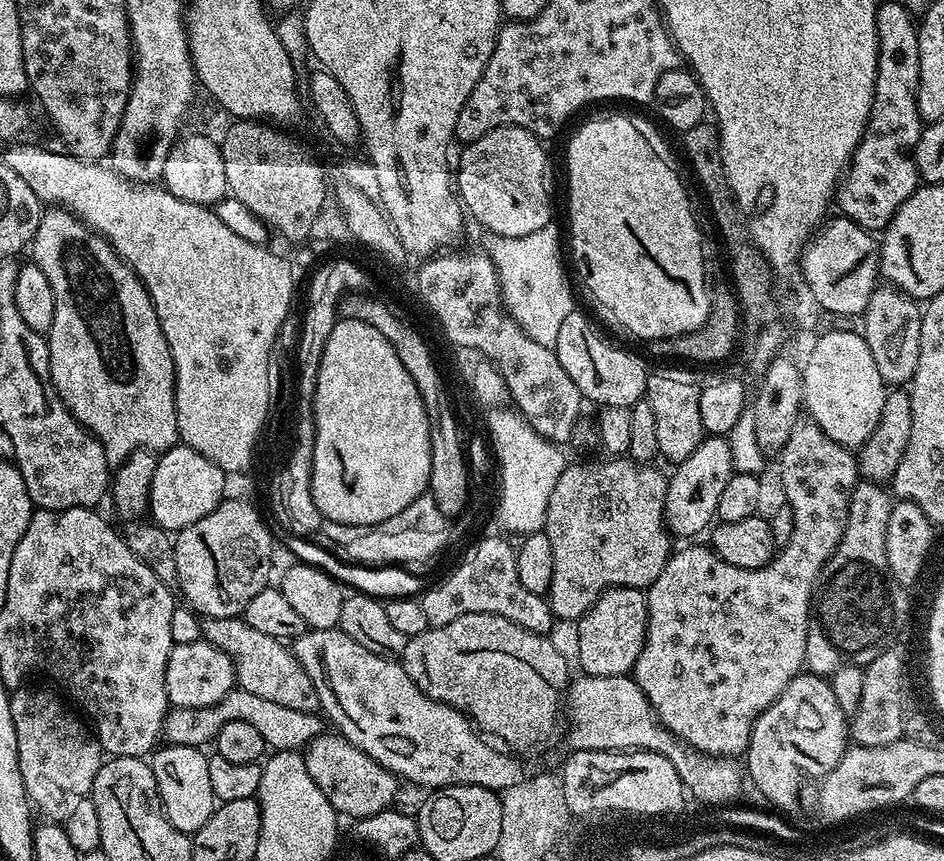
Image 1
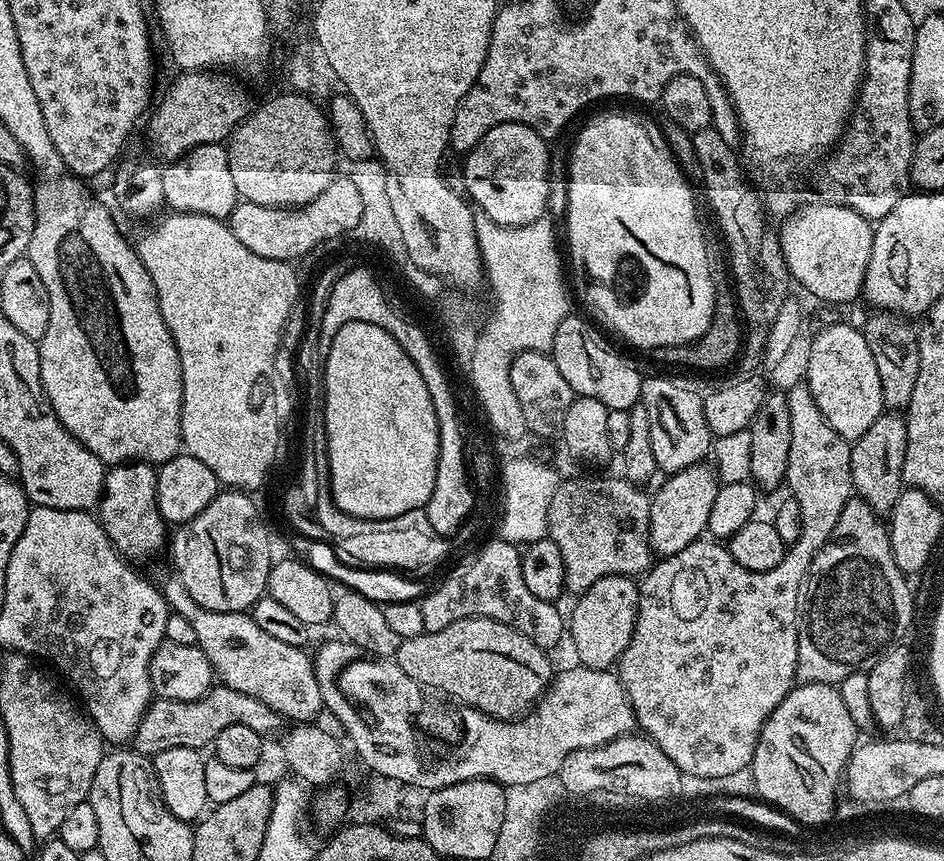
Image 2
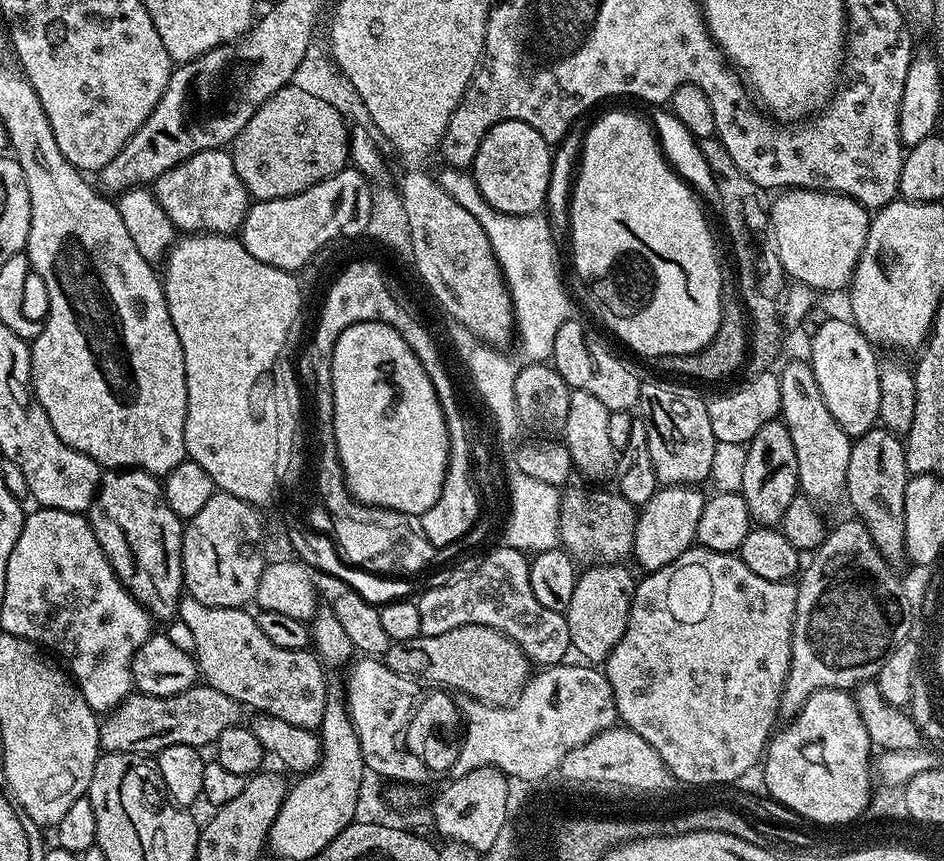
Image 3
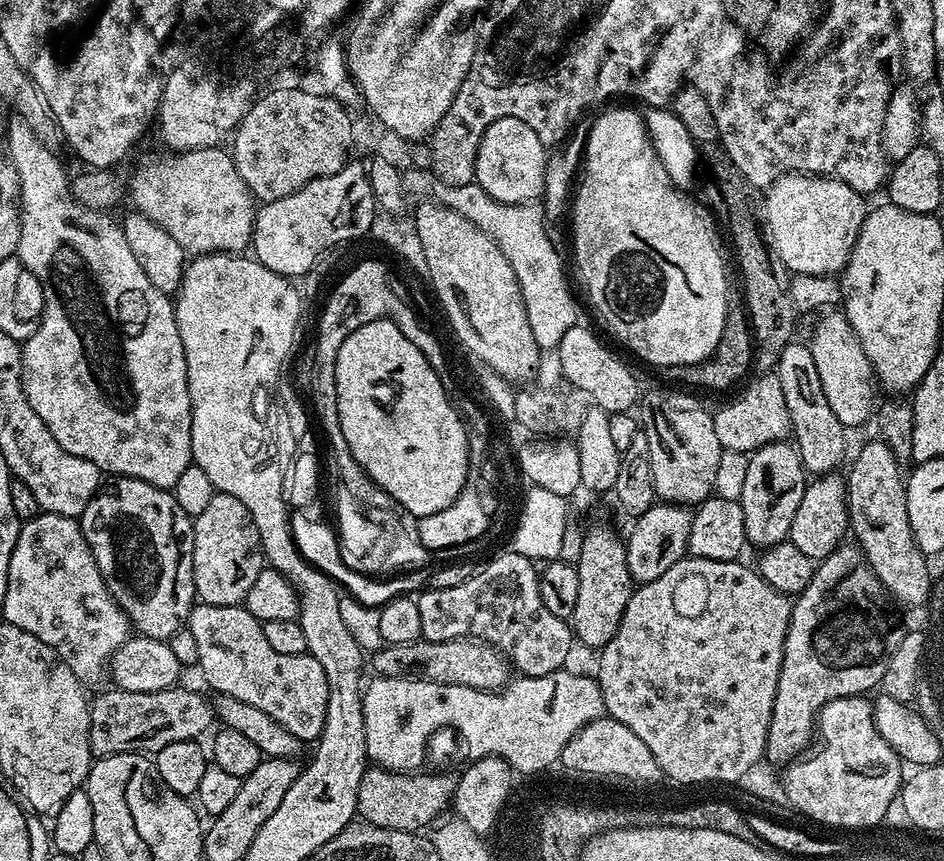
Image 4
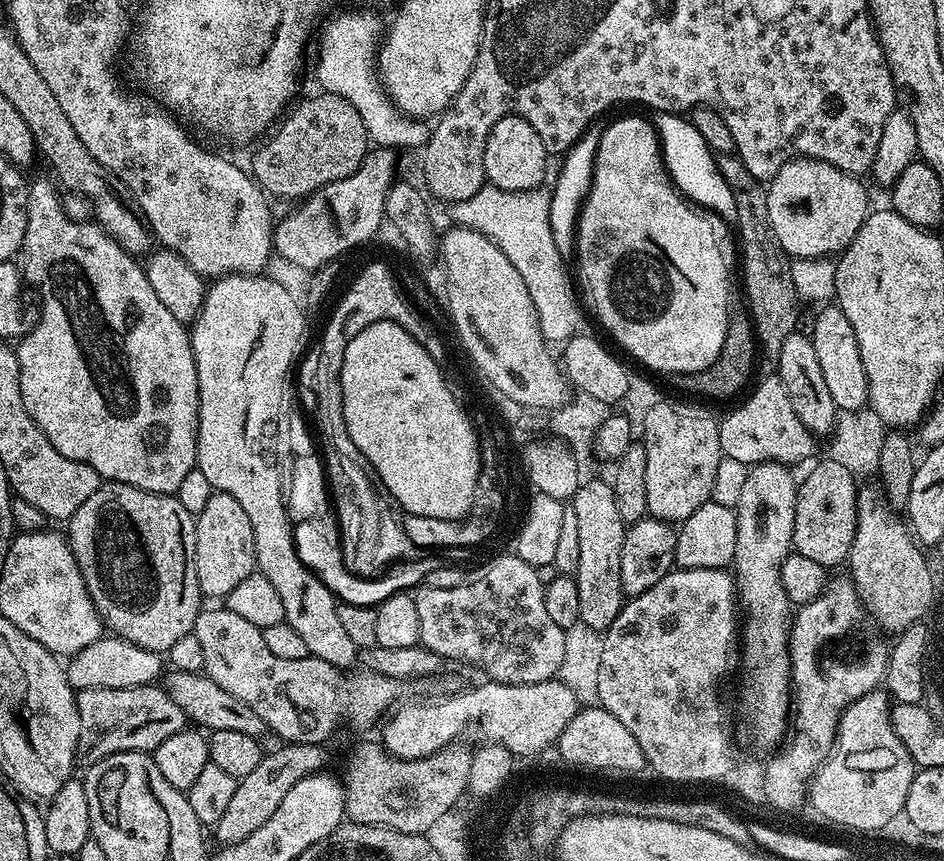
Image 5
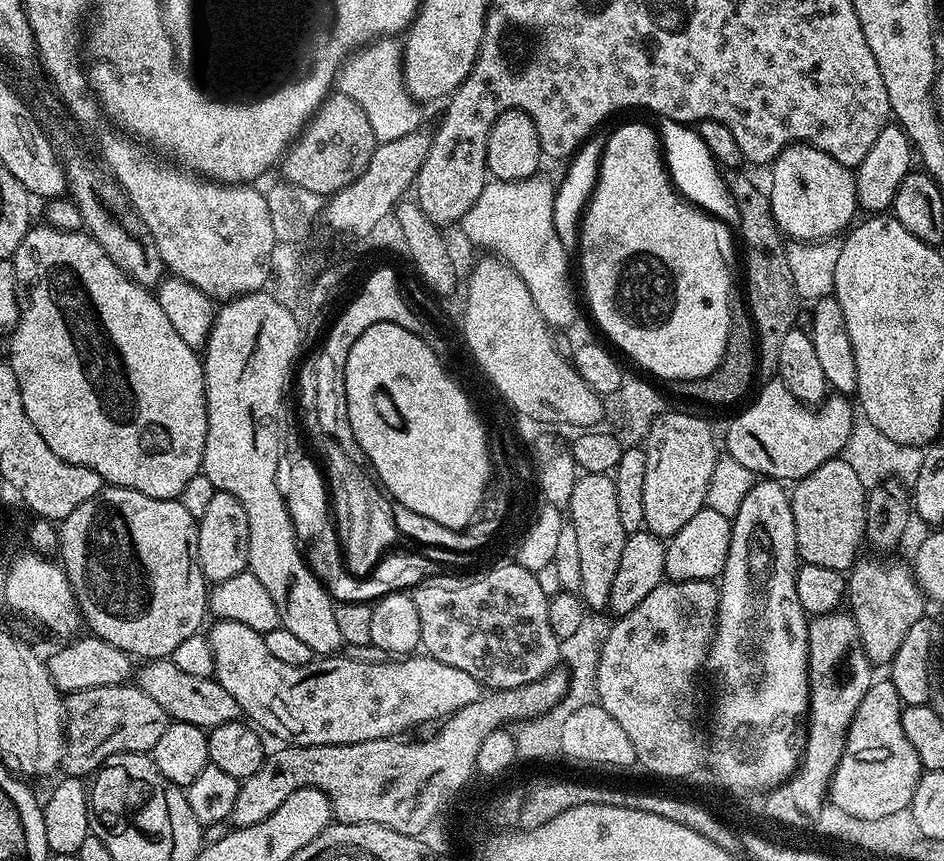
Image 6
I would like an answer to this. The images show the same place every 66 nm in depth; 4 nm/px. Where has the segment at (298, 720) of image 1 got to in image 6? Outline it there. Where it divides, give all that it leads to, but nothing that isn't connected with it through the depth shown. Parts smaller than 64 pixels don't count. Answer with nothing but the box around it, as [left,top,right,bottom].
[63,682,169,778]

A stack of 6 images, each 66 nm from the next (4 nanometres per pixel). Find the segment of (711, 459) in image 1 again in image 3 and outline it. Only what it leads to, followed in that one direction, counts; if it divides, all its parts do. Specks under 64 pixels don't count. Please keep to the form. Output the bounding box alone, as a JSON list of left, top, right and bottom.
[632,484,705,573]

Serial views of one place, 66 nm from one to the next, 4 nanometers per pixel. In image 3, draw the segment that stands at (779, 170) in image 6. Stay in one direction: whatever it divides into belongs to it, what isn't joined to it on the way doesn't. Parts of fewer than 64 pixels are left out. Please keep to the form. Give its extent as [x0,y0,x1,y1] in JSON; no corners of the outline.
[770,188,869,294]

